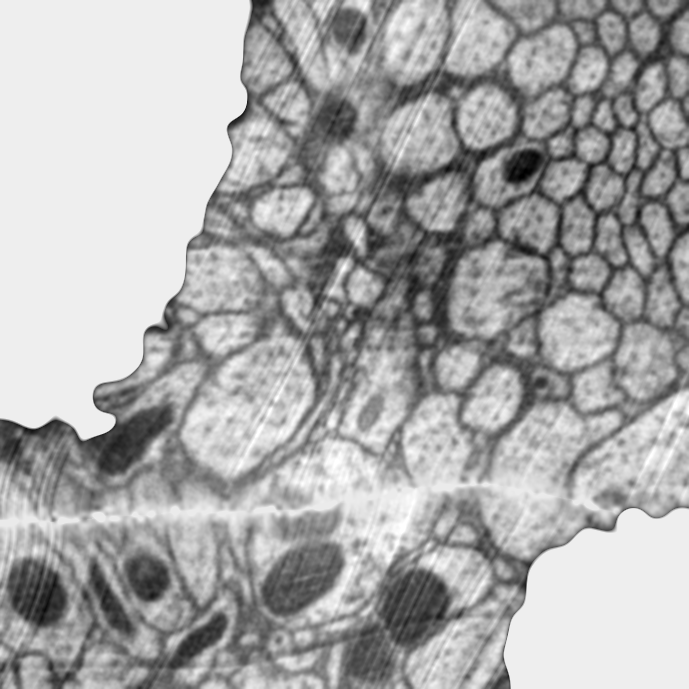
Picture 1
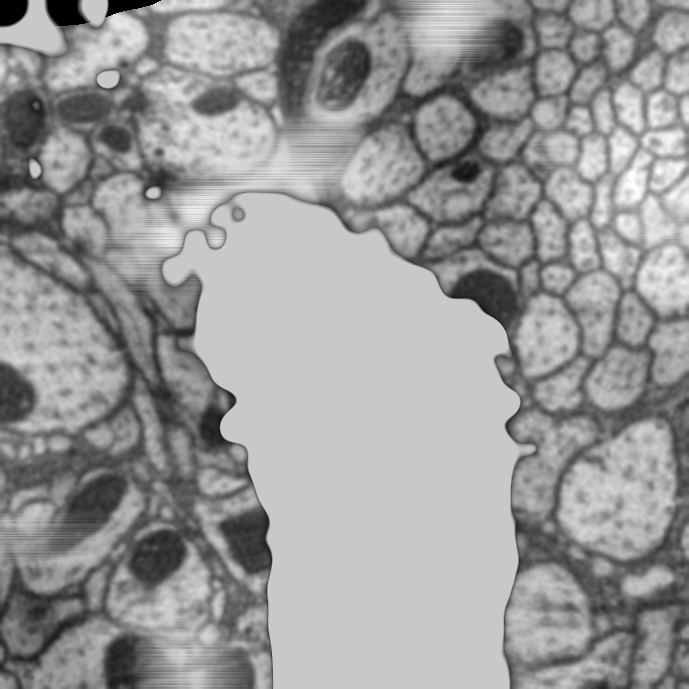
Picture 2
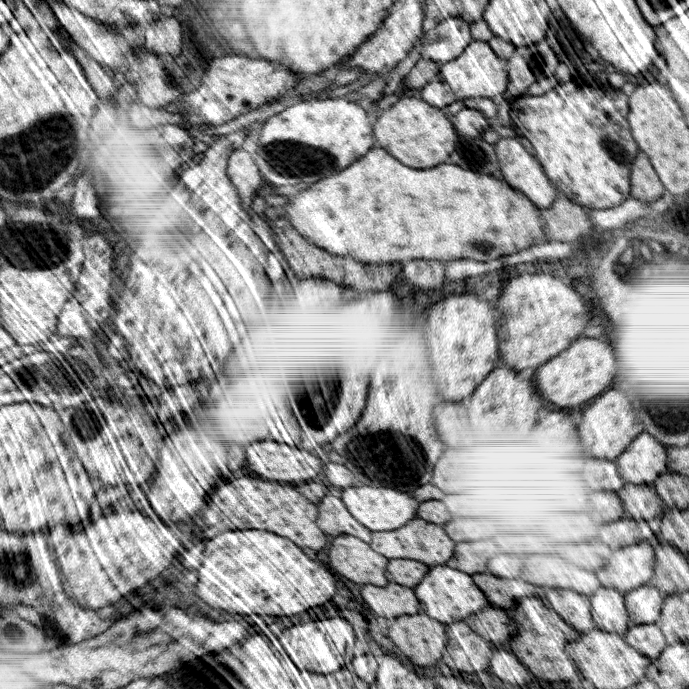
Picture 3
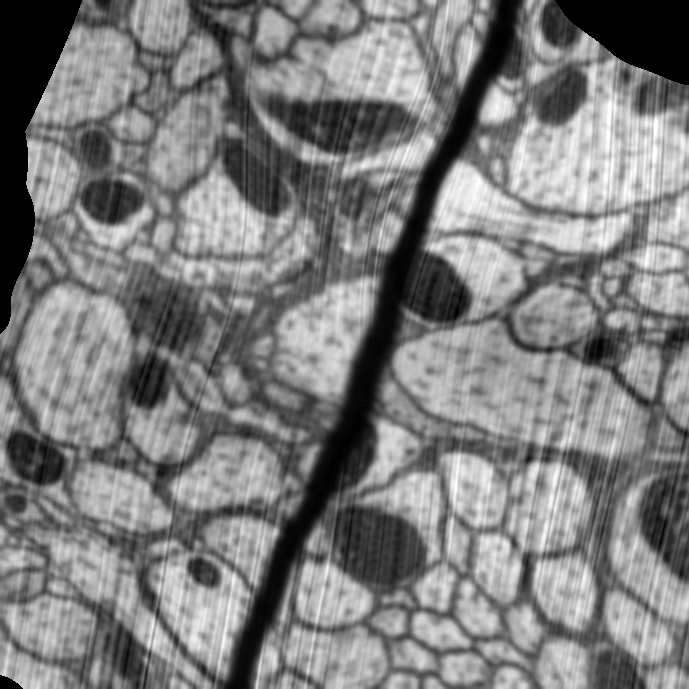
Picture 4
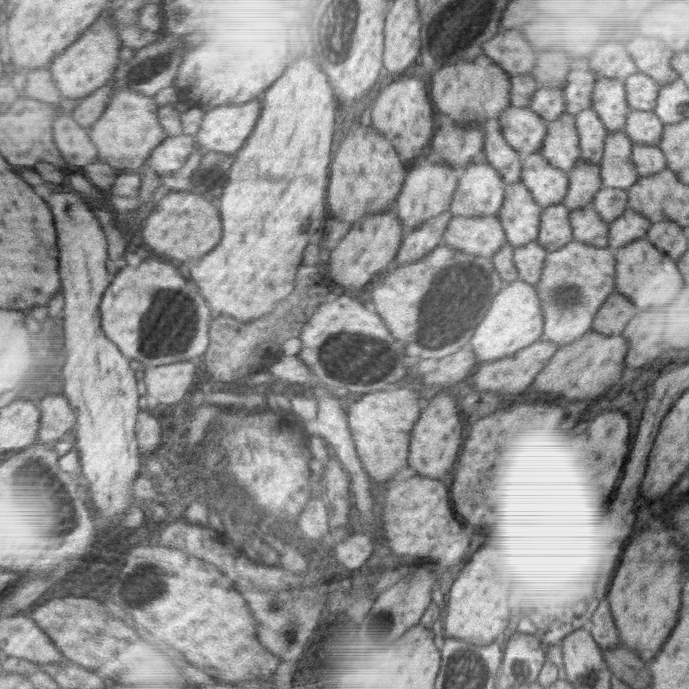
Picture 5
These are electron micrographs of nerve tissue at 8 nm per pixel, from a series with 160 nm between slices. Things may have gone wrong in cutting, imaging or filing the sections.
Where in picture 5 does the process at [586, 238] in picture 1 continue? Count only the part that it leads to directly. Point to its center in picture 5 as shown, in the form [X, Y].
[521, 214]

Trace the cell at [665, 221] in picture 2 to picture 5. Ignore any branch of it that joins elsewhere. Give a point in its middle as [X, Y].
[633, 226]

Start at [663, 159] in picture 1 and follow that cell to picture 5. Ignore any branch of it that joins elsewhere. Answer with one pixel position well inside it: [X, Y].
[617, 171]

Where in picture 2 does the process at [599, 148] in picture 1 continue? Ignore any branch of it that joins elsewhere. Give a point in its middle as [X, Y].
[562, 147]

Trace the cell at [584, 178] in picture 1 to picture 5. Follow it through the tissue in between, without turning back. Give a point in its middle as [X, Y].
[481, 192]

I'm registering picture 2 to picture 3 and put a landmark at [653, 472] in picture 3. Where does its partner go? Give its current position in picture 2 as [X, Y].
[558, 76]

